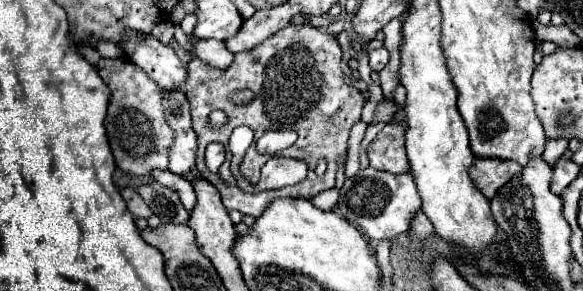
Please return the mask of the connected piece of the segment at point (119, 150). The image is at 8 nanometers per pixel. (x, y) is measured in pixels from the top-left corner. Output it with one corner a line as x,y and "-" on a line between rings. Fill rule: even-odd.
103,58
97,64
97,72
103,82
111,90
107,116
105,116
105,130
109,138
111,152
115,156
115,164
135,176
149,176
151,170
167,170
169,162
169,148
173,144
173,132
163,116
163,96
155,82
127,58

